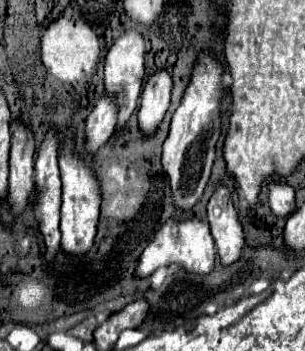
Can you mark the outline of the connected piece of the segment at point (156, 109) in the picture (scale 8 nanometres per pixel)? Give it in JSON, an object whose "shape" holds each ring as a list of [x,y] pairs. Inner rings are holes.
{"shape":[[[166,69],[156,71],[144,85],[138,111],[138,123],[142,133],[150,135],[158,129],[166,109],[170,107],[170,91],[172,91],[172,77]]]}

